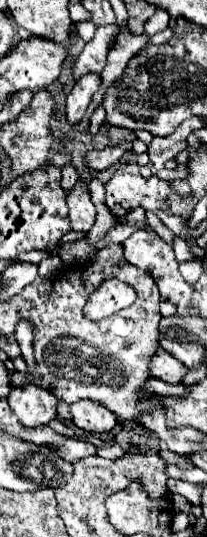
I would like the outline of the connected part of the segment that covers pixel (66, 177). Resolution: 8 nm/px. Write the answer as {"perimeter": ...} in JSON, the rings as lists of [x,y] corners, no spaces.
{"perimeter":[[[65,166],[61,172],[63,172],[61,188],[63,188],[63,192],[65,192],[65,194],[69,194],[69,192],[73,190],[73,186],[77,184],[77,180],[79,180],[79,174],[77,174],[77,170],[75,170],[73,166]]]}

